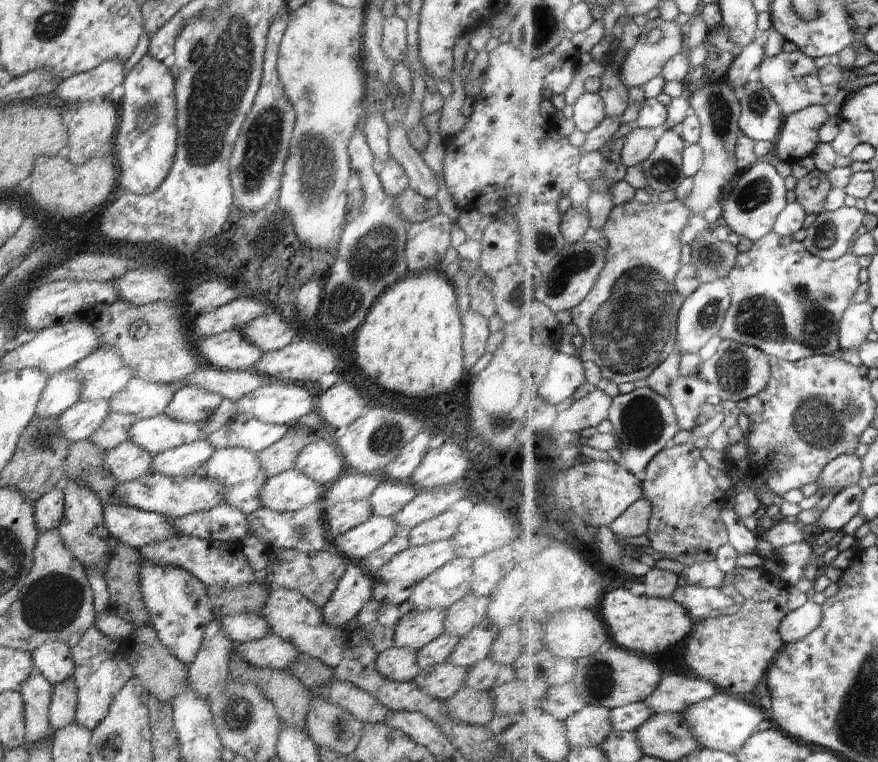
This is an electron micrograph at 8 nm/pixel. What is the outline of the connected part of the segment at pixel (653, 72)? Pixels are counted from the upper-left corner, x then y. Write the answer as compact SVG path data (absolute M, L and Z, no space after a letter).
M659 15L654 22L664 31L660 42L636 45L628 54L622 78L628 86L646 87L654 78L663 75L666 64L682 51L687 51L682 24L663 20Z

